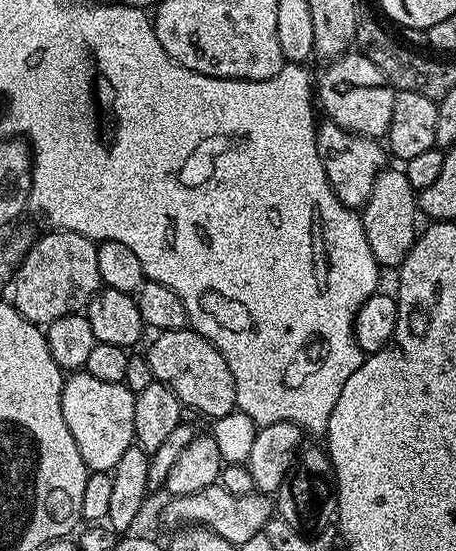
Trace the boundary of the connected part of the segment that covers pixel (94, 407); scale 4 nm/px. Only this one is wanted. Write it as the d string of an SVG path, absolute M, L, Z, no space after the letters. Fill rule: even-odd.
M73 371L65 377L63 387L63 420L67 422L67 431L83 455L83 463L90 473L109 473L123 459L123 451L135 445L135 395L124 383L107 383L95 379L90 373Z

